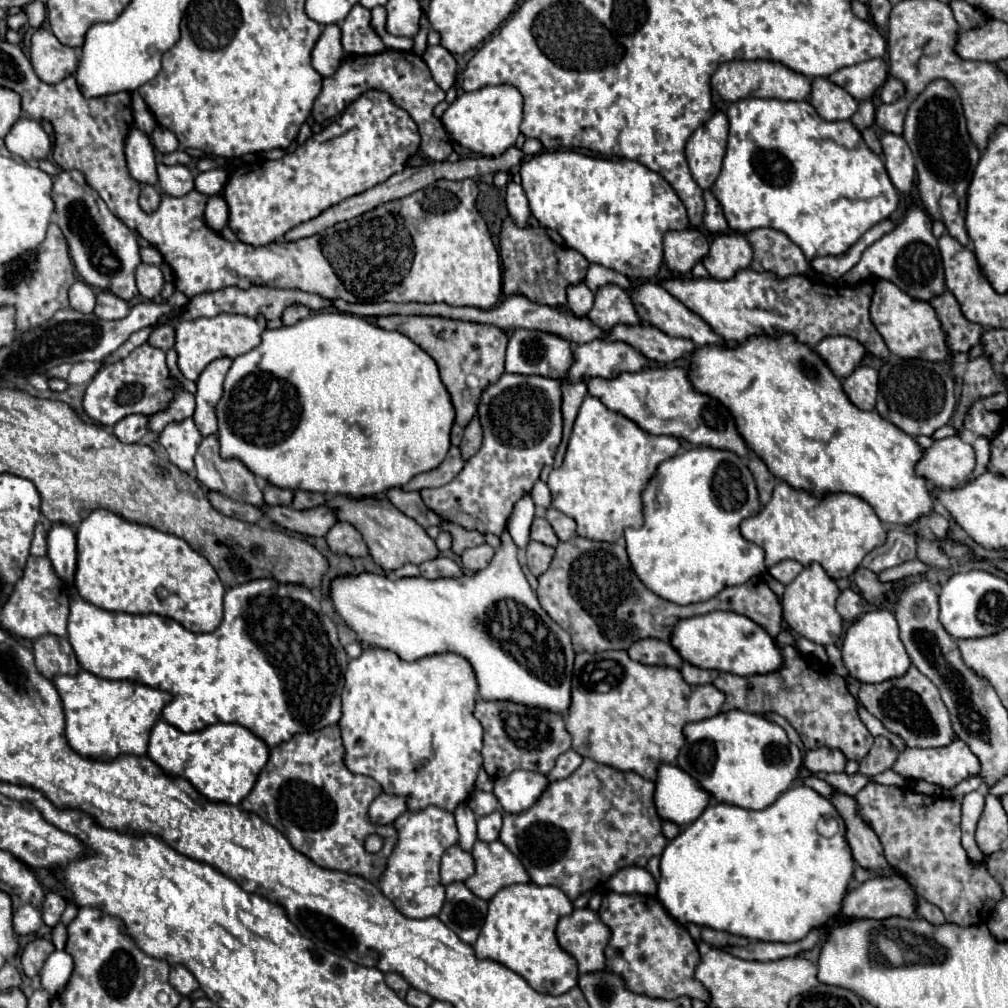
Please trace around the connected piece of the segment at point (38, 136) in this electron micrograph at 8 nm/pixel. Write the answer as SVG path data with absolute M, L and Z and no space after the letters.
M20 118L10 128L4 140L6 140L8 150L26 162L44 160L52 150L50 136L44 132L40 122L30 120L30 118Z

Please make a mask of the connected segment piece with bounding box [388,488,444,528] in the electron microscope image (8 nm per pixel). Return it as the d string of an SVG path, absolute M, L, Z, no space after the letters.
M390 488L388 490L388 500L406 516L414 518L418 524L422 524L424 528L428 526L440 526L444 520L432 512L424 500L420 498L420 492L404 492L400 488Z

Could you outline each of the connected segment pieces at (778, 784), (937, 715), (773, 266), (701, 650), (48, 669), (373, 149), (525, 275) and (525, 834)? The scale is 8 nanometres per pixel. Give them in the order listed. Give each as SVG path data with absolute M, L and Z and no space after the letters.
M730 710L692 722L684 728L684 734L686 744L680 750L676 764L694 776L706 792L726 804L750 810L770 806L792 786L802 764L798 746L788 740L786 732L776 722L742 710Z
M910 666L906 676L896 680L886 680L880 684L860 684L858 700L872 716L876 716L884 724L886 730L900 736L908 748L940 748L956 740L950 712L940 698L940 690L916 666Z
M758 228L748 232L746 240L754 250L754 262L750 266L752 270L756 270L756 266L762 266L764 270L770 270L780 278L806 274L810 270L810 264L804 258L802 250L778 230Z
M714 610L704 616L678 620L672 628L670 644L684 662L698 668L738 672L738 676L746 676L746 672L774 672L774 668L778 668L778 648L774 648L776 640L768 636L764 628L758 628L756 622L736 612Z
M46 634L34 640L36 668L42 676L54 678L56 674L78 674L80 664L68 644L68 640Z
M370 90L362 94L356 102L352 102L346 108L344 114L346 114L346 122L350 122L348 116L352 116L352 124L346 130L344 120L334 122L332 130L336 130L336 126L344 130L340 136L332 136L332 140L326 140L326 142L318 142L316 138L310 136L292 154L286 154L280 160L266 160L266 162L250 164L248 168L236 168L230 172L222 198L228 204L228 228L238 236L240 242L250 246L264 246L282 238L290 228L320 216L326 208L342 202L344 198L360 194L388 180L392 174L402 172L406 166L406 160L420 146L420 134L414 120L404 110L396 108L390 102L390 96L386 92Z
M510 216L504 218L502 222L500 258L504 268L504 278L502 278L504 296L522 294L536 304L552 308L566 306L566 288L584 282L588 270L588 260L582 254L556 244L542 226L520 228Z
M584 758L580 768L564 780L548 784L538 802L522 814L504 814L500 840L520 858L530 880L538 886L556 886L570 900L602 886L616 870L628 866L644 868L652 856L660 856L668 840L662 834L662 820L654 808L654 782L634 772L620 772L612 766Z

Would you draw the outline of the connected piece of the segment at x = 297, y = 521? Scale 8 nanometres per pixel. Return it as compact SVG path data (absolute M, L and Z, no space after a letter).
M262 506L262 510L272 522L306 536L326 536L328 530L338 522L336 510L330 506L318 506L310 510L294 510L290 506Z

